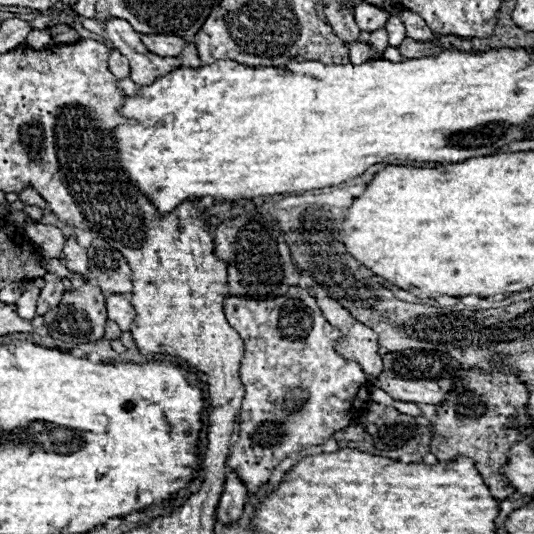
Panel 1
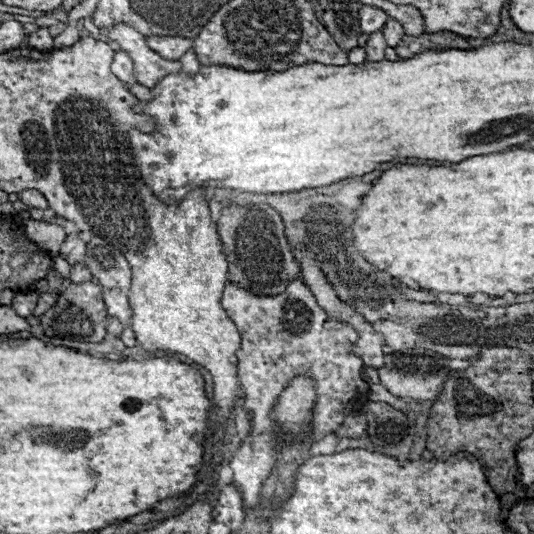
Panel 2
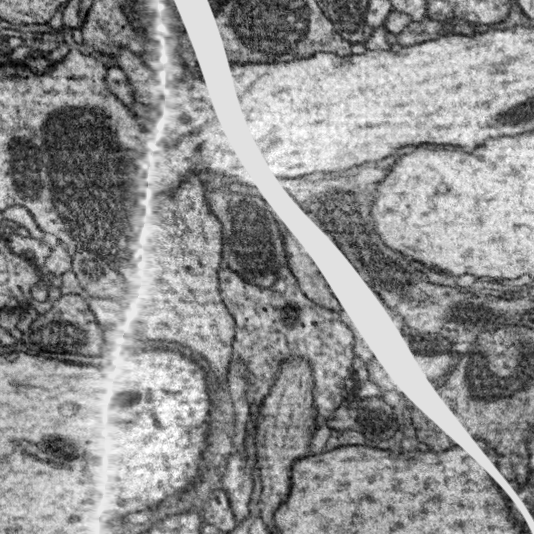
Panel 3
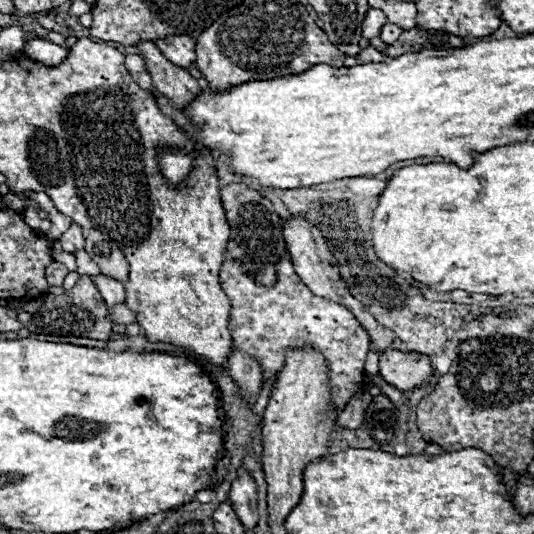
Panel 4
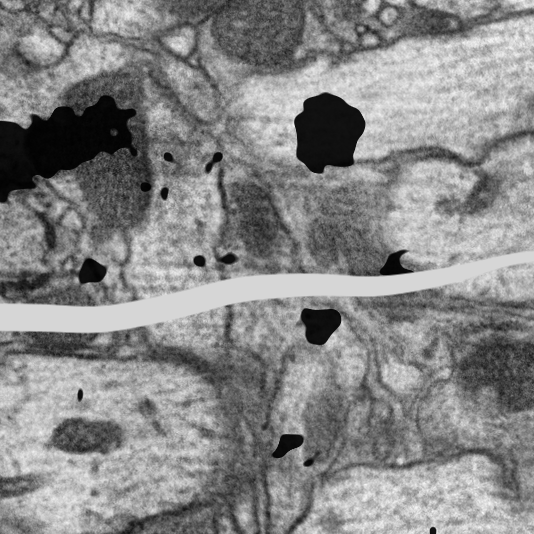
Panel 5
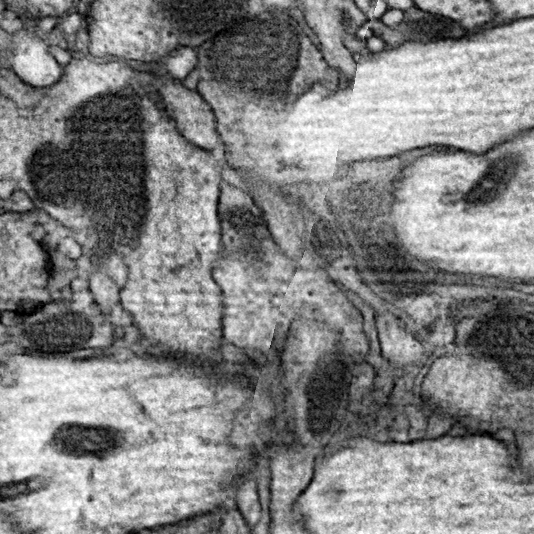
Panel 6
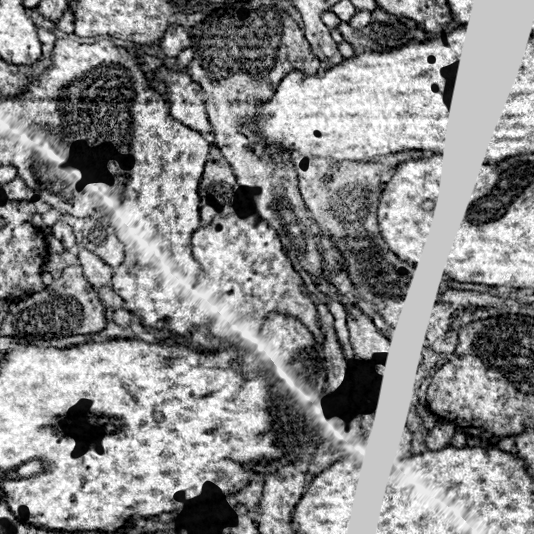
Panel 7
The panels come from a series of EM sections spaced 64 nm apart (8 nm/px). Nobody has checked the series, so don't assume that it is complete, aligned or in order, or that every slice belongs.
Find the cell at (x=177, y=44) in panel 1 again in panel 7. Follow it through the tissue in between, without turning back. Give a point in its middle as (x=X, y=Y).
(x=177, y=38)

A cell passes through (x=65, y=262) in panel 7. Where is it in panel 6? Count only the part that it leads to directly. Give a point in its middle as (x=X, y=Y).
(x=60, y=278)

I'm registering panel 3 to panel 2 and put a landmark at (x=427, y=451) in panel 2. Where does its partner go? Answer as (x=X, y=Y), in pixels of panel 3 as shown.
(x=421, y=447)

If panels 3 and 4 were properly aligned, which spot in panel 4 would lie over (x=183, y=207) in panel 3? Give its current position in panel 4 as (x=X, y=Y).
(x=192, y=210)

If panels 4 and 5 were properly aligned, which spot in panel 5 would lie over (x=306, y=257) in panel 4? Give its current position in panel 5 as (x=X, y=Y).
(x=305, y=245)

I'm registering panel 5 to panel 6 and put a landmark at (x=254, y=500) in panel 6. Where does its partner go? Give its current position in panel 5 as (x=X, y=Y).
(x=251, y=521)

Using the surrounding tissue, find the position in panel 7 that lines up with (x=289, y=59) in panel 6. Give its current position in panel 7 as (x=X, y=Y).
(x=275, y=38)

